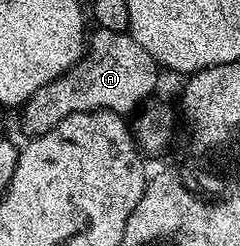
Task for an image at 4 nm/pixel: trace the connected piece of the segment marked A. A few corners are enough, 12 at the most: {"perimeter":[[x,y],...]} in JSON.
{"perimeter":[[96,28],[83,60],[21,106],[24,138],[61,119],[134,114],[161,66],[130,32]]}

